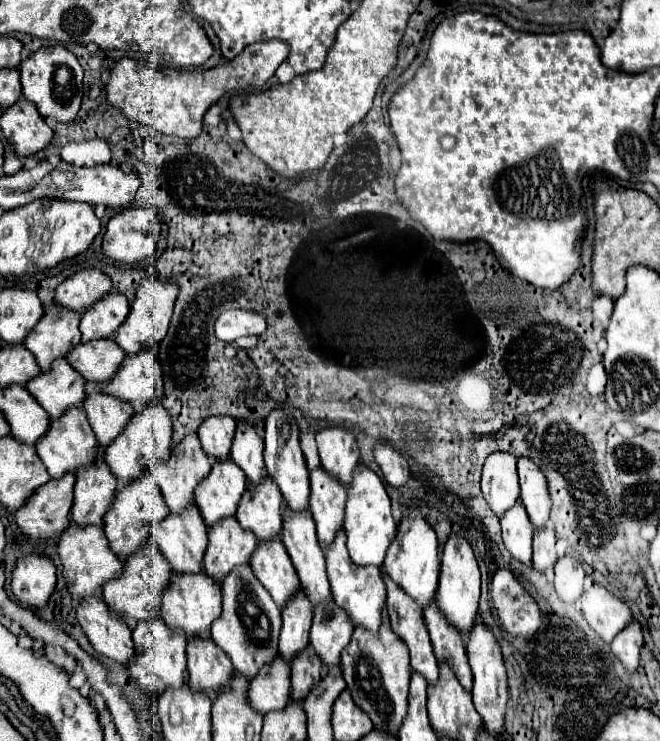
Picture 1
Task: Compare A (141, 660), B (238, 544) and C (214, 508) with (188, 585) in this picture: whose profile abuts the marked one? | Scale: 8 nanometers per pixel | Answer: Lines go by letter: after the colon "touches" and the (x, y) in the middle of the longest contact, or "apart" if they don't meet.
A: touches (171, 625)
B: touches (211, 576)
C: apart

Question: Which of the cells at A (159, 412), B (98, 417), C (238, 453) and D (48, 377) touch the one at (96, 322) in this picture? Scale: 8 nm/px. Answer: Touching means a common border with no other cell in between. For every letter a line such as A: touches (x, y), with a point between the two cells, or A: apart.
A: apart
B: apart
C: apart
D: apart

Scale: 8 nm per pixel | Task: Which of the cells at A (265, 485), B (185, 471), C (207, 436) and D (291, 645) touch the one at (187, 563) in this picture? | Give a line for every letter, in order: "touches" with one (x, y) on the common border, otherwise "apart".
A: apart
B: touches (183, 509)
C: apart
D: apart

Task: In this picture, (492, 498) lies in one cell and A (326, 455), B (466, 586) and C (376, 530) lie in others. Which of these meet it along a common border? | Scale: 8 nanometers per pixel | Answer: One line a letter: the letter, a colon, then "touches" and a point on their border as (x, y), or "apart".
A: apart
B: apart
C: apart

